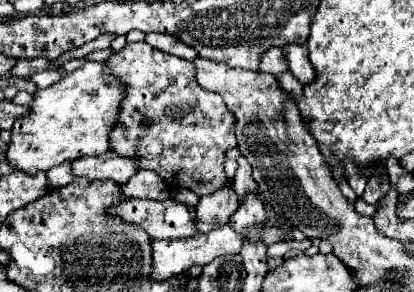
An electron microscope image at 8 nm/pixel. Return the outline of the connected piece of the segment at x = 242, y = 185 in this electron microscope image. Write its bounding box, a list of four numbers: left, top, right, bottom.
[233,155,255,199]

